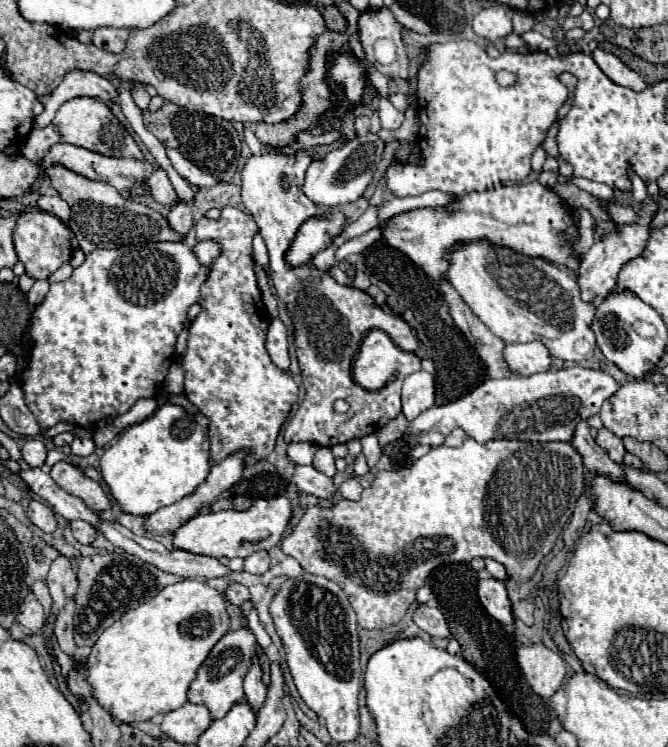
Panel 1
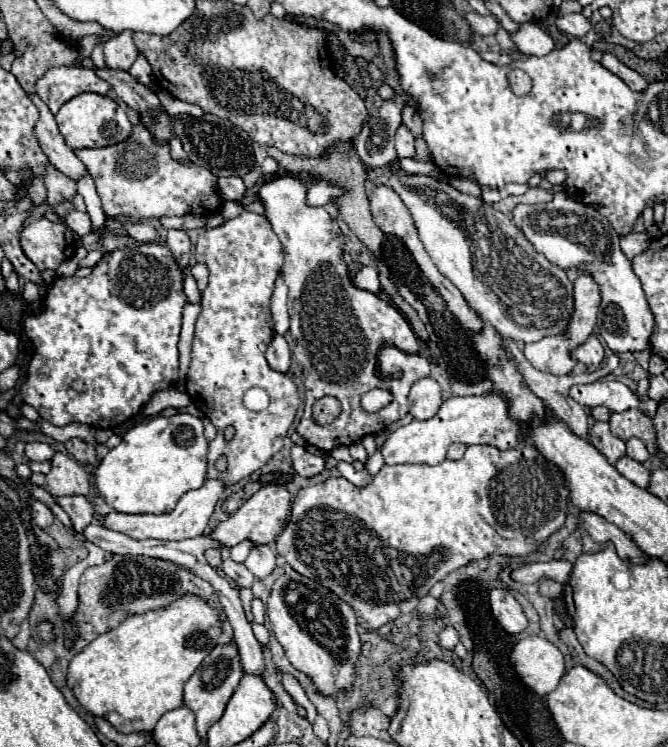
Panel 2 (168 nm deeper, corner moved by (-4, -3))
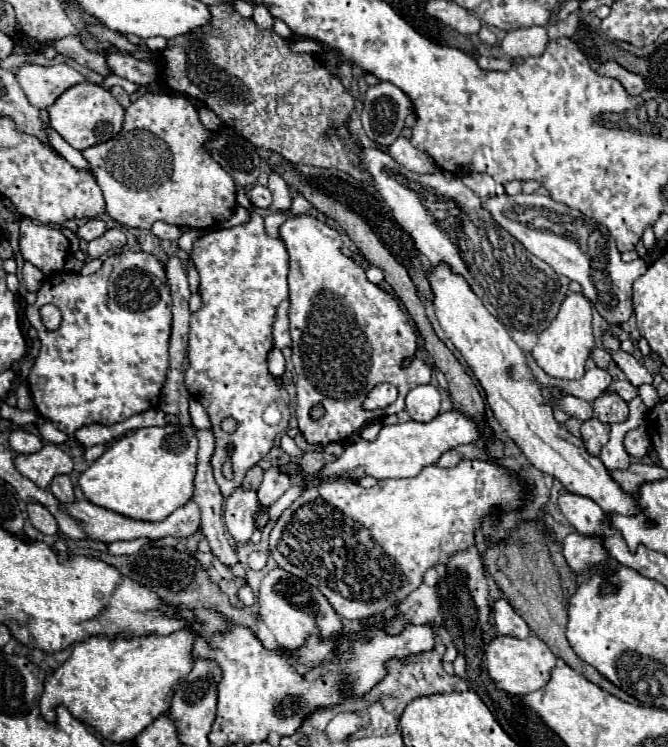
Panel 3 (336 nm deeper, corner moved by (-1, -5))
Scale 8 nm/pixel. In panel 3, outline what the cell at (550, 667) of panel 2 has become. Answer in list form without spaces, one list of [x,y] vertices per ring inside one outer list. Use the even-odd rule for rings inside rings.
[[[535,634],[525,640],[511,636],[495,636],[485,648],[485,666],[491,680],[497,684],[497,688],[517,696],[543,688],[549,682],[549,672],[555,666],[555,662],[557,658],[549,650],[549,646]]]

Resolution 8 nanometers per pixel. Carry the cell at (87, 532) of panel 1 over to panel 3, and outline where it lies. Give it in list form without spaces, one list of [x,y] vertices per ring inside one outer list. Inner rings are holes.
[[[59,474],[51,480],[51,486],[49,486],[51,494],[59,500],[59,502],[73,502],[75,496],[73,496],[73,484],[69,480],[67,474]]]

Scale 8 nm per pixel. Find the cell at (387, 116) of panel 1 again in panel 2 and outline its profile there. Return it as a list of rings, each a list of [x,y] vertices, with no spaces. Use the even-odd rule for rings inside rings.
[[[400,124],[394,138],[396,138],[398,156],[400,158],[412,158],[414,156],[414,136],[412,136],[412,132],[404,124]]]

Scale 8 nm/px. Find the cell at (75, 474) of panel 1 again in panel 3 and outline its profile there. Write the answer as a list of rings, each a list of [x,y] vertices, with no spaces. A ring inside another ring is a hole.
[[[45,444],[35,454],[17,454],[15,468],[39,488],[49,488],[53,476],[71,474],[73,462],[59,446]]]

